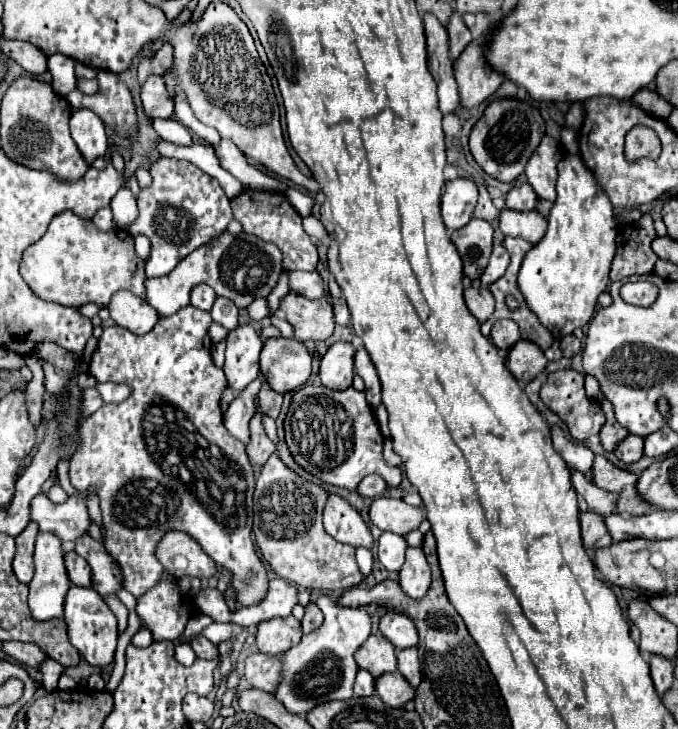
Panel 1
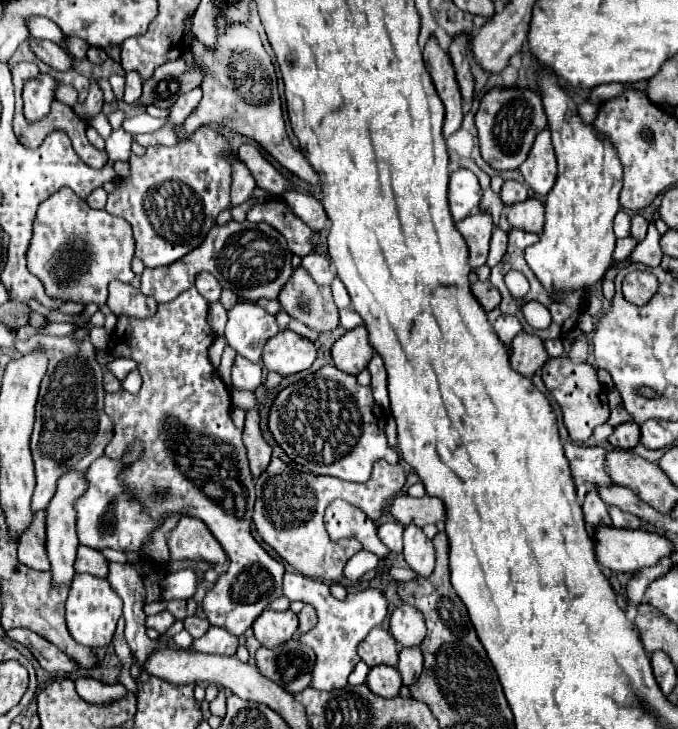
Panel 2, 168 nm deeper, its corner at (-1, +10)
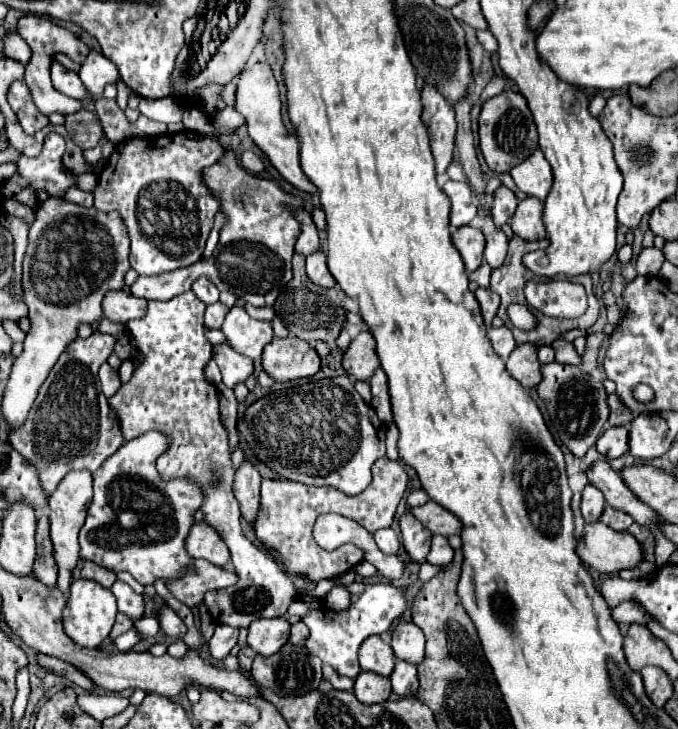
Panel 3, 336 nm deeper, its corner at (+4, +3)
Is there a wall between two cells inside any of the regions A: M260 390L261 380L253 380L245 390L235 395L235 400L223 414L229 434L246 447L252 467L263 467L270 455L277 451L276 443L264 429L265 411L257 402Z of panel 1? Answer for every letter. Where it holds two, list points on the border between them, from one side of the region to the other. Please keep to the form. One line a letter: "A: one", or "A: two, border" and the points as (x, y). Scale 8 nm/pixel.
A: two, border (256, 401), (254, 403), (254, 413), (249, 422), (249, 439), (246, 446)

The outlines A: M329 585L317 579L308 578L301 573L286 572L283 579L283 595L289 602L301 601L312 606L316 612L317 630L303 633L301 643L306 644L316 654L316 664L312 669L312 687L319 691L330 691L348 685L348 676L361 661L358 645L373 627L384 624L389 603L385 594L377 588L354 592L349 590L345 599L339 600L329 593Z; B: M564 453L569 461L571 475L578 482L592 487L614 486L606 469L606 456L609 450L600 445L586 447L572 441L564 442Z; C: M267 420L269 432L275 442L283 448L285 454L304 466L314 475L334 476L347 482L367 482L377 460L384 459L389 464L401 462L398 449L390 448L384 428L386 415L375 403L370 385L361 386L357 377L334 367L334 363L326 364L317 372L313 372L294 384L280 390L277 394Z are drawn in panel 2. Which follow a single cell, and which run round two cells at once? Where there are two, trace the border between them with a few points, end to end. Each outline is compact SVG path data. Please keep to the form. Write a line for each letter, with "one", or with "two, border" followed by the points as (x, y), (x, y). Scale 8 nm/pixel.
A: one
B: one
C: one

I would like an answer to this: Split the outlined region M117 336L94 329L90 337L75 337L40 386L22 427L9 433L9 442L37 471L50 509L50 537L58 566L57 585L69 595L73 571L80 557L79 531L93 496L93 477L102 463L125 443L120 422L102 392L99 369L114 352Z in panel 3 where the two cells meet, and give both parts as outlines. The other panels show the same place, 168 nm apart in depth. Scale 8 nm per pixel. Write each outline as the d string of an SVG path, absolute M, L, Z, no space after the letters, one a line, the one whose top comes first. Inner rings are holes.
M94 329L90 337L75 337L40 386L22 427L9 433L9 442L37 471L43 495L54 494L64 476L77 470L94 474L125 443L120 422L102 392L99 369L114 352L117 336Z
M77 470L61 479L54 494L47 498L50 509L50 537L53 545L53 557L58 566L57 585L62 593L69 595L73 582L73 571L80 557L79 531L83 526L93 496L93 477L90 471Z

